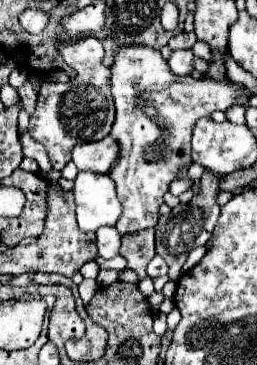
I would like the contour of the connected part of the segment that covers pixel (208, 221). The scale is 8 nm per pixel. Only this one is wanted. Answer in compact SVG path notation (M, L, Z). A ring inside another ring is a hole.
M211 170L203 172L199 182L199 194L195 194L191 202L179 204L167 216L159 218L159 224L155 228L155 244L157 244L157 254L163 256L169 266L171 280L177 280L181 276L181 266L187 260L187 254L197 246L205 246L207 240L211 238L213 226L219 218L219 204L217 204L219 184L221 184L221 176L213 174Z

